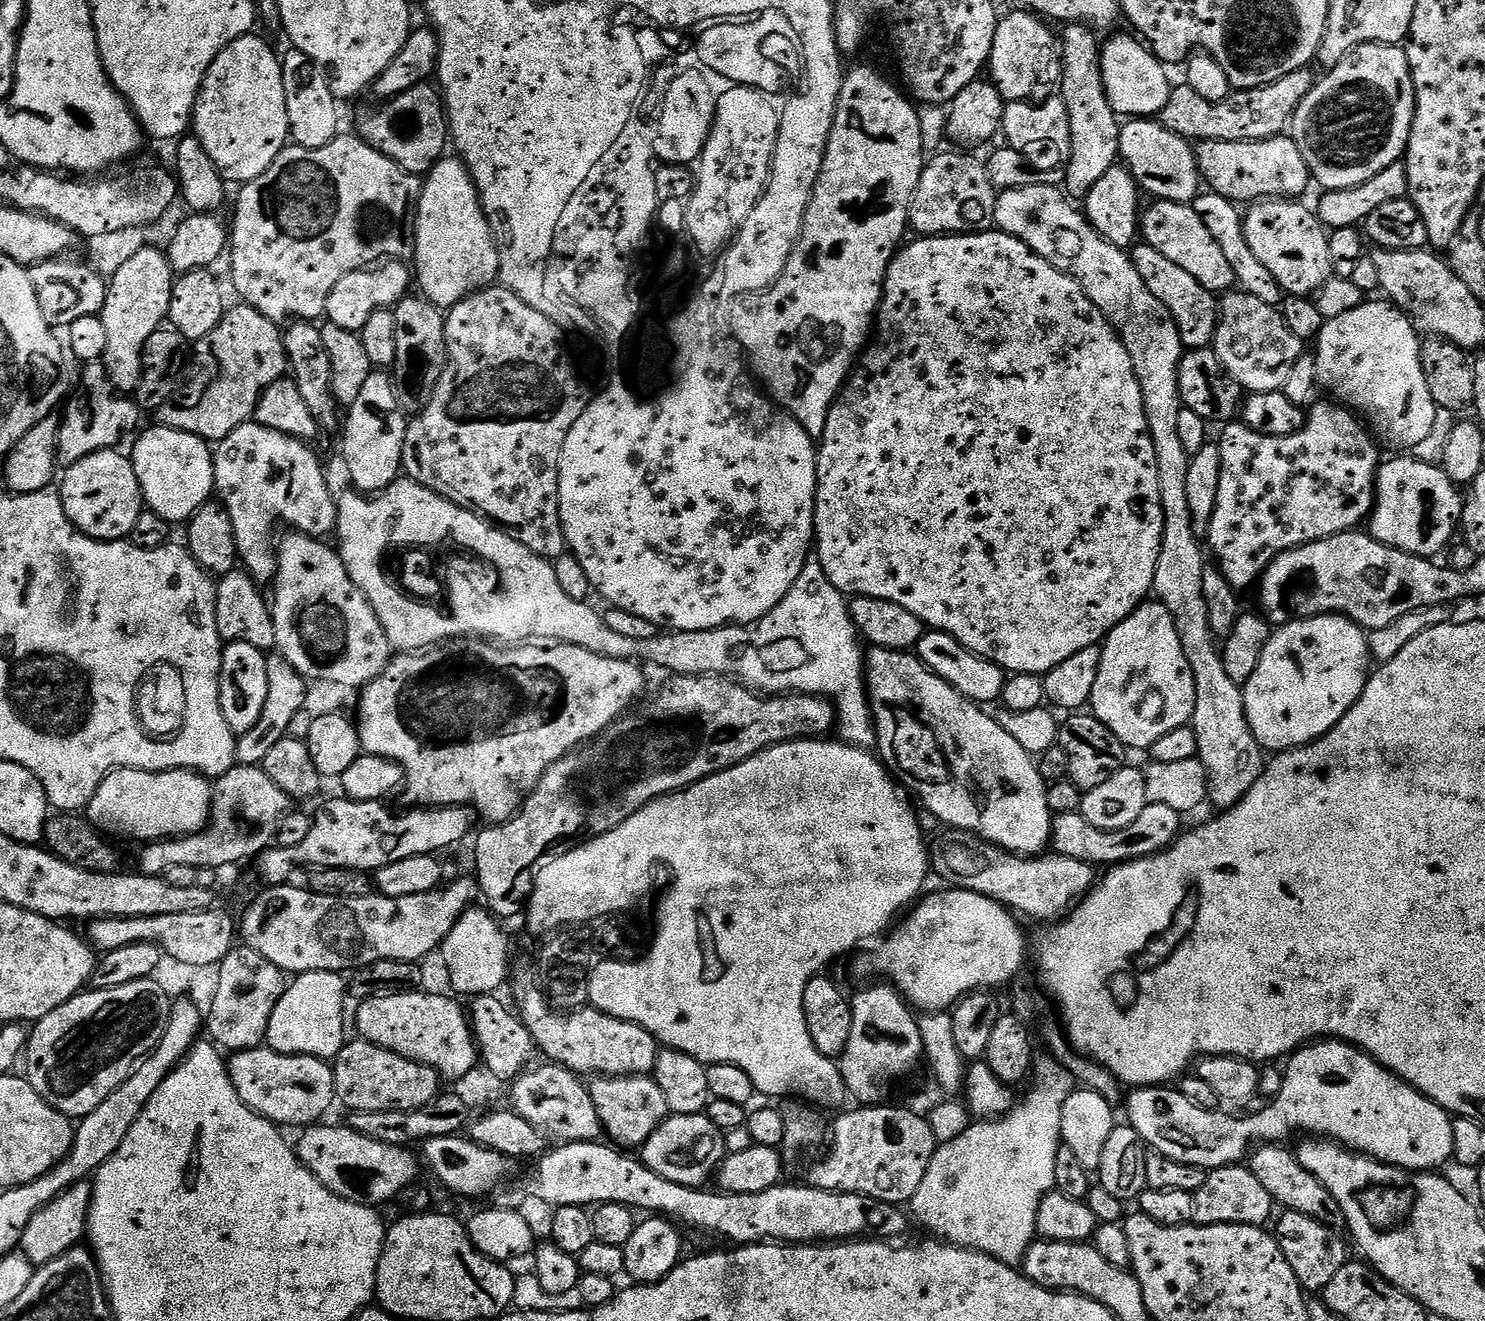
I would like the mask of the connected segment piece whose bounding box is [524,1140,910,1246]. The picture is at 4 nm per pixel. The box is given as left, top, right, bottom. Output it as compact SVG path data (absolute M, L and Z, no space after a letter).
M581 1140L579 1142L564 1142L551 1152L545 1151L543 1155L535 1161L536 1173L529 1178L524 1184L524 1192L528 1196L533 1196L536 1200L541 1200L544 1204L552 1204L556 1208L562 1206L578 1206L579 1208L585 1206L599 1206L602 1204L626 1204L633 1210L639 1210L644 1214L663 1214L665 1217L671 1218L673 1221L681 1222L696 1226L698 1228L706 1228L712 1232L718 1232L725 1236L728 1240L733 1240L731 1243L736 1246L743 1246L745 1244L767 1244L769 1242L779 1242L782 1244L815 1244L817 1242L847 1242L857 1238L900 1238L904 1231L908 1228L908 1220L910 1216L907 1211L901 1210L897 1205L887 1204L881 1200L875 1200L869 1196L859 1196L858 1194L850 1194L849 1192L827 1192L821 1188L813 1188L811 1186L803 1186L799 1188L796 1184L788 1184L789 1182L781 1182L775 1184L770 1190L762 1190L762 1194L738 1194L735 1196L733 1192L726 1192L723 1190L715 1190L716 1192L708 1192L704 1188L691 1188L690 1186L682 1186L678 1182L670 1182L670 1178L662 1178L662 1174L654 1174L654 1170L650 1170L644 1165L643 1159L634 1157L632 1154L625 1154L619 1147L609 1146L604 1142L593 1142L590 1140Z

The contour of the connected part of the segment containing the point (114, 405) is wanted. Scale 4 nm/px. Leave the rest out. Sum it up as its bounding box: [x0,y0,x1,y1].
[58,362,142,468]

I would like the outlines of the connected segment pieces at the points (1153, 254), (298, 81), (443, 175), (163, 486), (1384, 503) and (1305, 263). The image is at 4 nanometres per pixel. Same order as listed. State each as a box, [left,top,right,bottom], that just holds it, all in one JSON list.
[[1130,242,1220,349],[283,50,341,148],[414,158,500,310],[130,427,216,526],[1370,454,1465,558],[1244,198,1334,298]]

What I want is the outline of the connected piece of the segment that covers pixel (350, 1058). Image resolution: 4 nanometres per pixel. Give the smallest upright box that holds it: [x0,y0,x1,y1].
[332,1039,442,1112]

